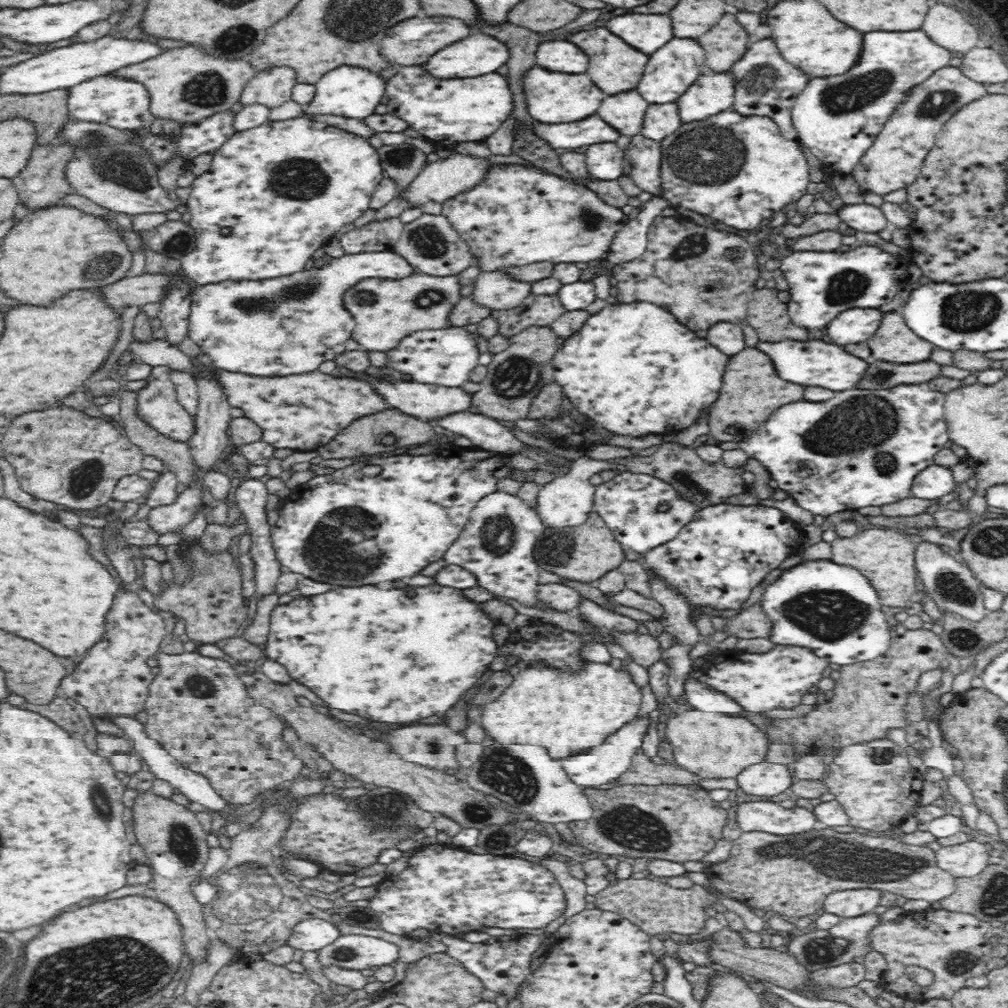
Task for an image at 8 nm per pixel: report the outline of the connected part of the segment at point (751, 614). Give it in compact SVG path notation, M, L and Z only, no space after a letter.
M760 601L733 615L725 626L726 632L738 638L768 638L770 628L772 624Z

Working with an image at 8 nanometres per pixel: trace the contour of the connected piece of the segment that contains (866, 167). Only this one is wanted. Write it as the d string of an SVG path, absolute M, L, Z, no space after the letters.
M947 66L933 72L926 82L918 84L908 92L906 100L896 107L891 117L884 123L880 134L864 156L852 168L854 181L866 192L884 196L889 192L907 188L920 174L921 166L935 145L936 135L944 123L964 104L982 98L987 94L982 83L968 78L959 67Z

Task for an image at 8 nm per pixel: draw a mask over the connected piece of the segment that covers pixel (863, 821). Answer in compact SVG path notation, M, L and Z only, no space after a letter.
M887 736L870 740L870 742L842 746L833 762L829 764L824 779L829 792L835 794L835 799L848 813L849 824L866 831L870 830L873 834L893 829L903 819L910 816L912 809L920 799L919 792L923 781L921 774L914 768L910 768L905 747L892 742Z

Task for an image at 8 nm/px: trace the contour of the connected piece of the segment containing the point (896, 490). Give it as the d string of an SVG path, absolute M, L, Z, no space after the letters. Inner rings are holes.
M901 384L896 388L884 388L884 390L858 390L858 388L854 388L848 392L838 392L832 400L825 402L804 402L802 400L802 402L786 404L784 408L778 408L748 440L742 440L738 444L738 448L742 448L749 458L754 458L766 466L768 472L772 474L771 478L778 482L778 488L786 490L802 508L814 515L820 514L826 518L830 514L840 512L840 510L858 511L864 506L884 506L898 502L903 498L912 497L911 488L916 475L933 466L936 454L948 444L949 435L947 434L947 422L944 421L944 402L945 394L935 392L923 384Z

